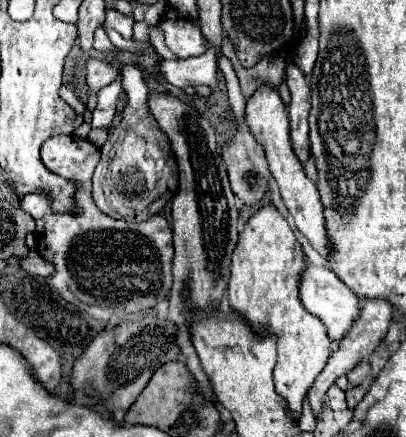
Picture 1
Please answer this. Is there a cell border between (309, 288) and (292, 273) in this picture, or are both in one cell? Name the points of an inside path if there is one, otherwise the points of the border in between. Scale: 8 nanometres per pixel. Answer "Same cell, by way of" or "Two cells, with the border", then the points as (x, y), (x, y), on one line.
Two cells, with the border (309, 265), (302, 274), (300, 300), (302, 300), (304, 308), (310, 314), (317, 316), (324, 322), (326, 332), (333, 344)

